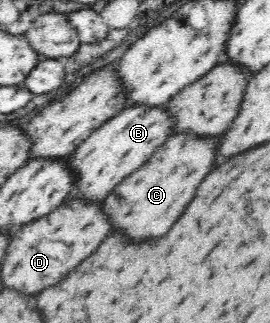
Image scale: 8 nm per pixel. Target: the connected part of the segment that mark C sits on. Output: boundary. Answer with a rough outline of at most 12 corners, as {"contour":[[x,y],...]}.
{"contour":[[169,136],[103,200],[133,241],[165,235],[217,137]]}

